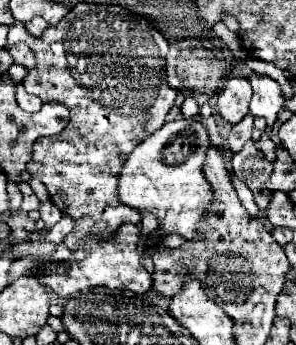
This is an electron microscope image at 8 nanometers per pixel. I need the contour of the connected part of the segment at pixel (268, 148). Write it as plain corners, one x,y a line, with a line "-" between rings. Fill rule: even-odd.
263,134
263,136
259,138
259,142
255,142
255,146
265,154
265,158
267,158
269,162
275,160
275,148
277,148
277,144
275,144
267,134

